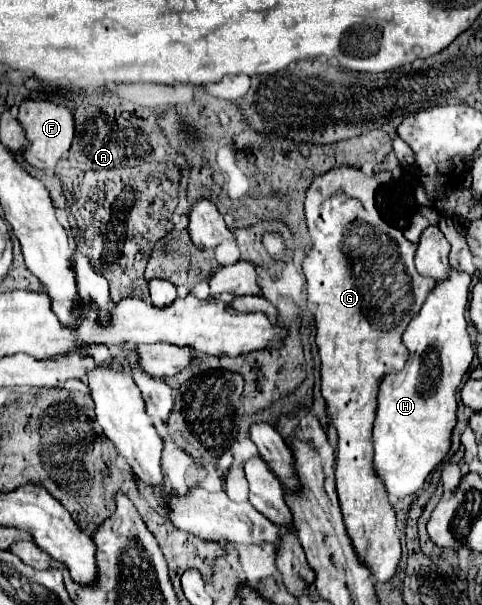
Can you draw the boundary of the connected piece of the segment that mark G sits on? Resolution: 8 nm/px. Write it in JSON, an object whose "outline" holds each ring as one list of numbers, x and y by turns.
{"outline":[[338,167,318,177,306,193,306,225,312,239,310,251,306,251,302,261,302,271,306,277,308,303,318,309,314,313,316,325,316,345,320,355,320,377,322,377,322,397,326,399,328,423,338,433,338,455,336,455,336,489,340,497,340,507,348,535,360,561,374,571,378,581,388,581,400,563,400,537,396,533,396,515,388,503,388,495,380,477,374,469,374,447,372,447,372,425,376,413,376,395,382,379,394,371,400,371,408,359,408,349,402,345,404,327,412,321,412,315,420,311,428,291,436,287,434,279,420,277,414,267,416,245,410,243,402,233,378,233,378,239,390,239,392,247,344,247,344,233,356,233,360,223,370,225,370,209,366,209,368,199,374,197,380,183,388,183,392,175,372,173,364,175,354,167]]}

